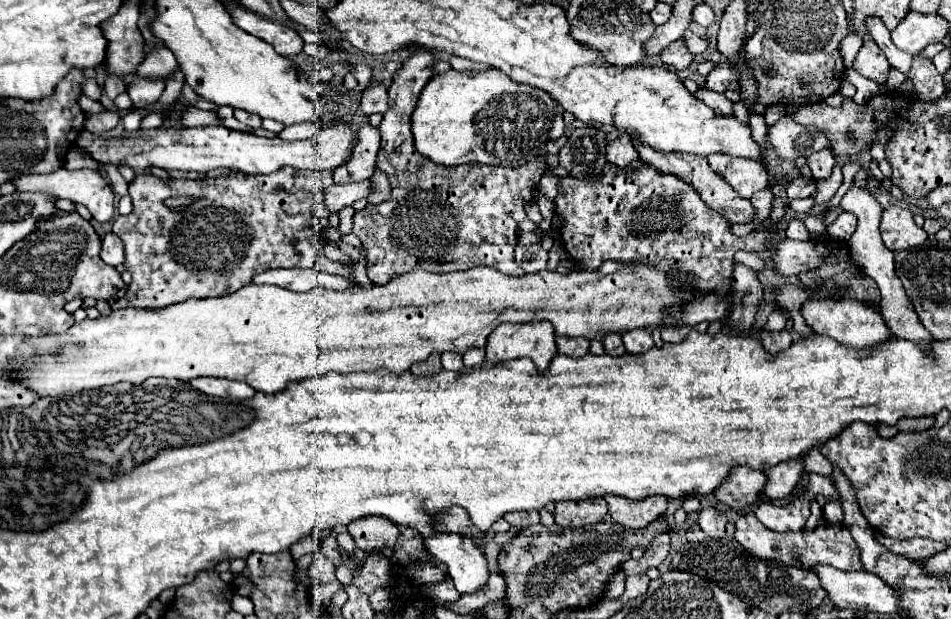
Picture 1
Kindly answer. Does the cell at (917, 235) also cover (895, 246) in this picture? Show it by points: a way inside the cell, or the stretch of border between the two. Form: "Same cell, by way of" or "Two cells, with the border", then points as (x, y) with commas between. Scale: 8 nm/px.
Same cell, by way of (901, 240)

